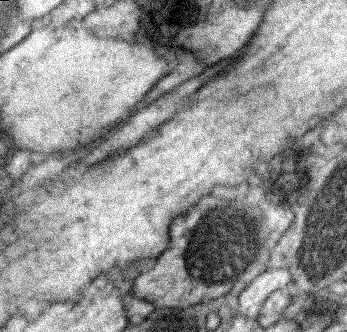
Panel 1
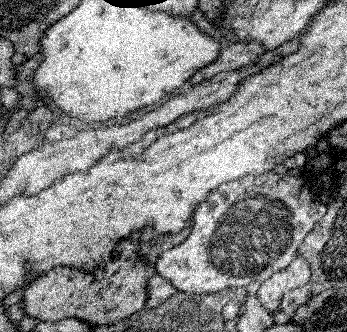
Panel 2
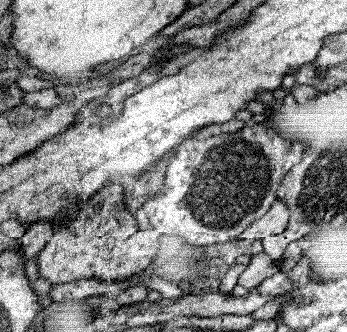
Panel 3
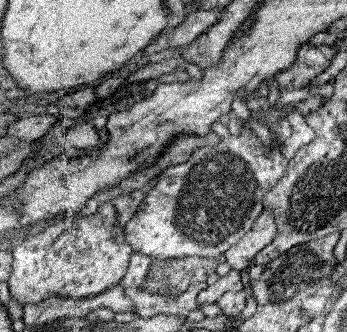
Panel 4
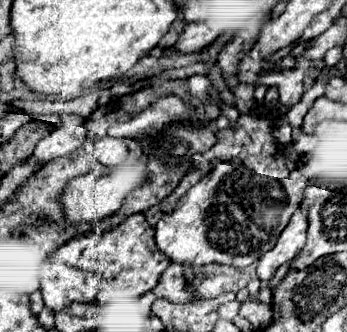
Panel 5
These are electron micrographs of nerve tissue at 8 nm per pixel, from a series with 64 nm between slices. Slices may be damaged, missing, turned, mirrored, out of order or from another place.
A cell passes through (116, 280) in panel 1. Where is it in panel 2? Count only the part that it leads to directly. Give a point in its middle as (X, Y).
(152, 246)

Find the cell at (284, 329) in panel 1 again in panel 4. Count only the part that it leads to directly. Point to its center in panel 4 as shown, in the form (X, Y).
(233, 303)

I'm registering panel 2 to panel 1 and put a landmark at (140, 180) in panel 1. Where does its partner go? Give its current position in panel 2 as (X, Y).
(171, 165)

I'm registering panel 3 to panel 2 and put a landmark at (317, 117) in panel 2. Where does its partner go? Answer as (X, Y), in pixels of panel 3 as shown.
(283, 66)

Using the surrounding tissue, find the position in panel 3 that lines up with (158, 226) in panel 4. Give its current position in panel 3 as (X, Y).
(172, 204)

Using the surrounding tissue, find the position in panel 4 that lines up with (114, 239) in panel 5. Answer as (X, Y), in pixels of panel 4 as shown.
(86, 224)

